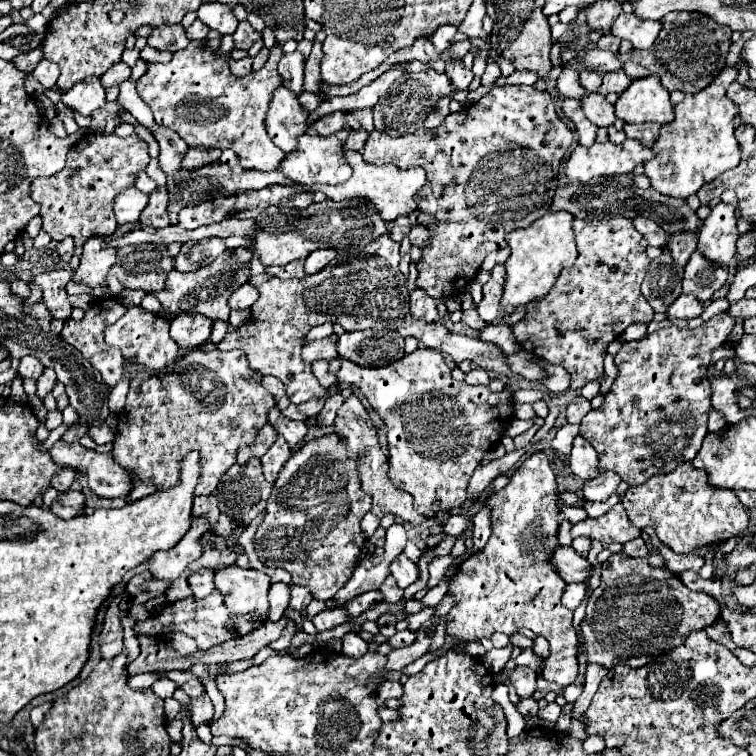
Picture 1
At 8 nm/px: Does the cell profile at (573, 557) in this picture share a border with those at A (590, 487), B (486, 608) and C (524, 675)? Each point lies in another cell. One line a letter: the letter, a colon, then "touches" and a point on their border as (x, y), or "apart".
A: apart
B: touches (554, 567)
C: apart

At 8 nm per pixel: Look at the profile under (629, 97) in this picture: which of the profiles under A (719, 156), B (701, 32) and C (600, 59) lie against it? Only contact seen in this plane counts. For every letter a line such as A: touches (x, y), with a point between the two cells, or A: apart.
A: touches (673, 118)
B: touches (660, 80)
C: apart

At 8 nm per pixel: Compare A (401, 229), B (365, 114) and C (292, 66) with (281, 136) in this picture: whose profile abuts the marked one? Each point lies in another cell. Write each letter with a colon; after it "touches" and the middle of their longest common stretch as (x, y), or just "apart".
A: apart
B: apart
C: touches (290, 90)

